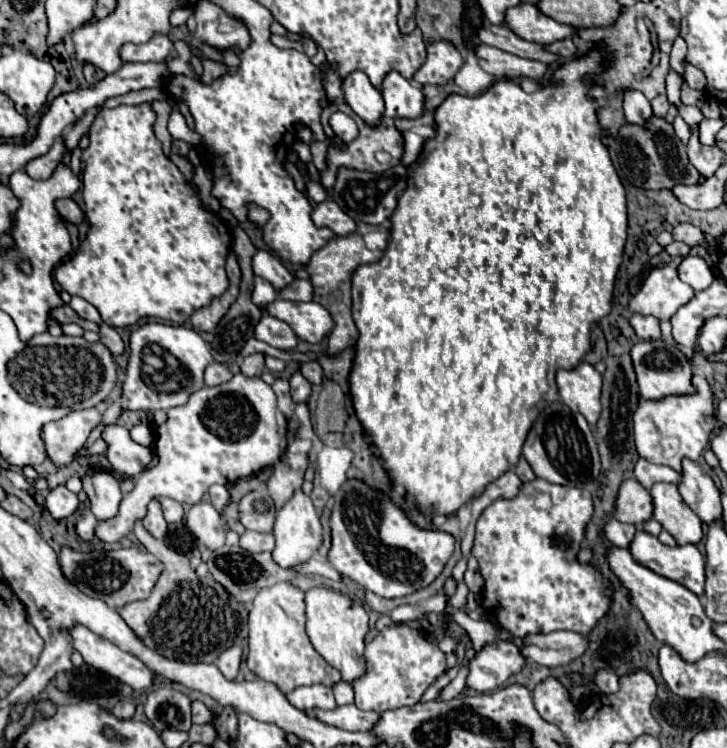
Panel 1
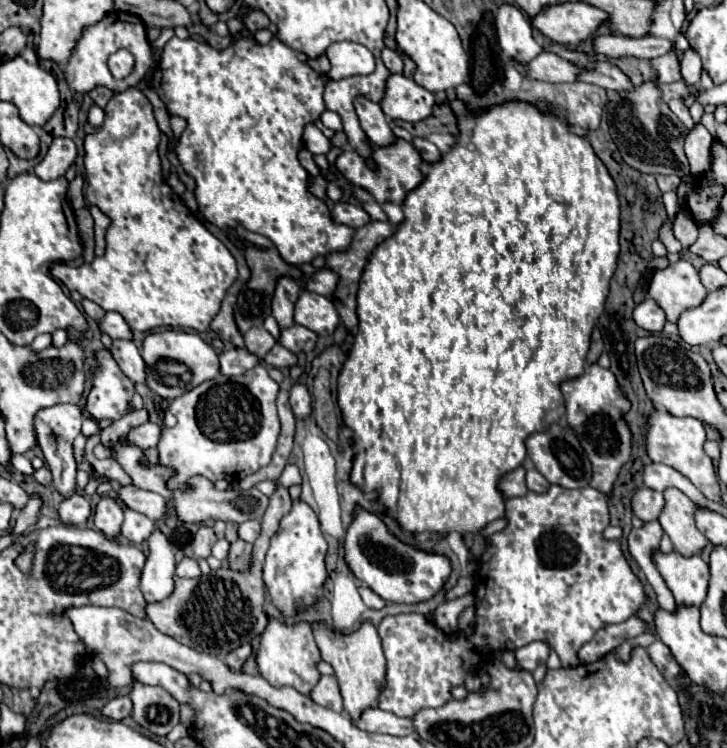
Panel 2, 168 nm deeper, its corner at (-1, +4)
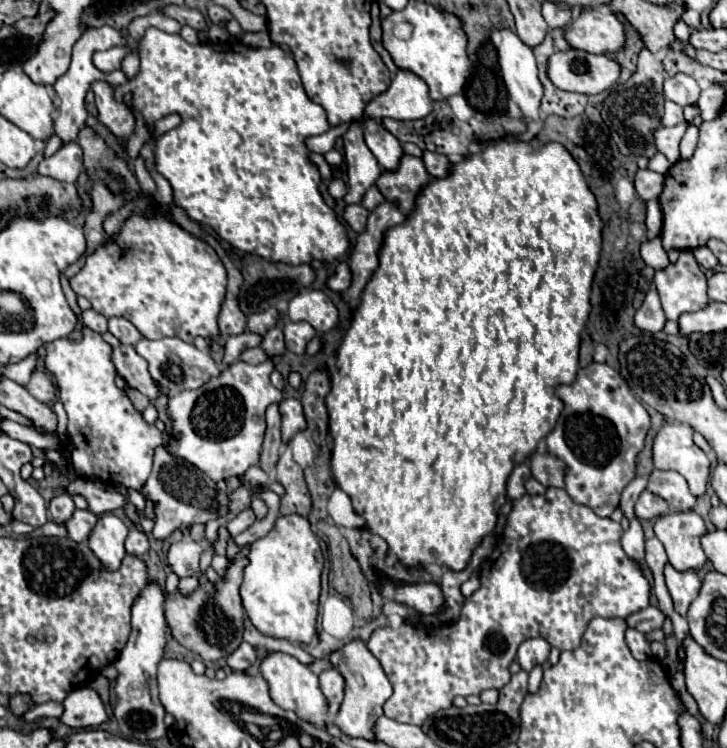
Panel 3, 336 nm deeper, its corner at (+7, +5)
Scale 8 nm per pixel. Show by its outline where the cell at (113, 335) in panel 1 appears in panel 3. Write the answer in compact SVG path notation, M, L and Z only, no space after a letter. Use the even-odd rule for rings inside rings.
M124 344L116 346L112 350L112 362L116 366L118 376L122 376L130 388L142 392L150 400L160 396L158 386L152 382L152 378L148 374L148 366L146 366L144 358L140 358L136 354L134 346L124 346Z

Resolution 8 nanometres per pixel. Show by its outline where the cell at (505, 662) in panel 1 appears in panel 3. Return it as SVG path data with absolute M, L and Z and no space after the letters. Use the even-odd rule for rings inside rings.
M530 638L520 644L516 662L522 666L522 670L530 672L536 664L544 664L548 660L548 654L550 654L550 646L548 642L544 642L544 638Z

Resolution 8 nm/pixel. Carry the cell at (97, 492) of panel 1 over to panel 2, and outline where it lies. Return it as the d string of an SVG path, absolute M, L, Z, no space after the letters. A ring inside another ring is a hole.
M112 497L100 499L94 511L94 525L106 539L118 541L122 521L124 521L124 515L122 515L122 507L118 505L118 501Z

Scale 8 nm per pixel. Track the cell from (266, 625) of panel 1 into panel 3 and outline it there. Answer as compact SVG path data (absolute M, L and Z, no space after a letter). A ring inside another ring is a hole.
M268 652L260 664L260 674L270 686L270 698L284 710L292 710L298 714L298 718L308 720L316 724L318 728L324 726L328 720L326 714L326 698L320 692L318 686L318 676L304 664L300 664L294 656L284 654L284 652Z

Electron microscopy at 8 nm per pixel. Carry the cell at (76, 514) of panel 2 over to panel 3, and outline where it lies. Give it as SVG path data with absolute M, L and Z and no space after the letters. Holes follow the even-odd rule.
M74 510L72 516L66 520L66 530L68 530L68 536L74 540L74 542L84 542L88 540L88 534L96 522L96 514L92 514L90 510Z

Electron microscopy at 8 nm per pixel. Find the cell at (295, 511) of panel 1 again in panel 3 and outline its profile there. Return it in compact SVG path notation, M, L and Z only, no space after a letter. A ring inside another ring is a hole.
M300 514L280 516L274 528L252 544L250 564L244 568L240 596L252 624L266 636L292 642L310 642L316 634L320 572L324 556L308 518Z

